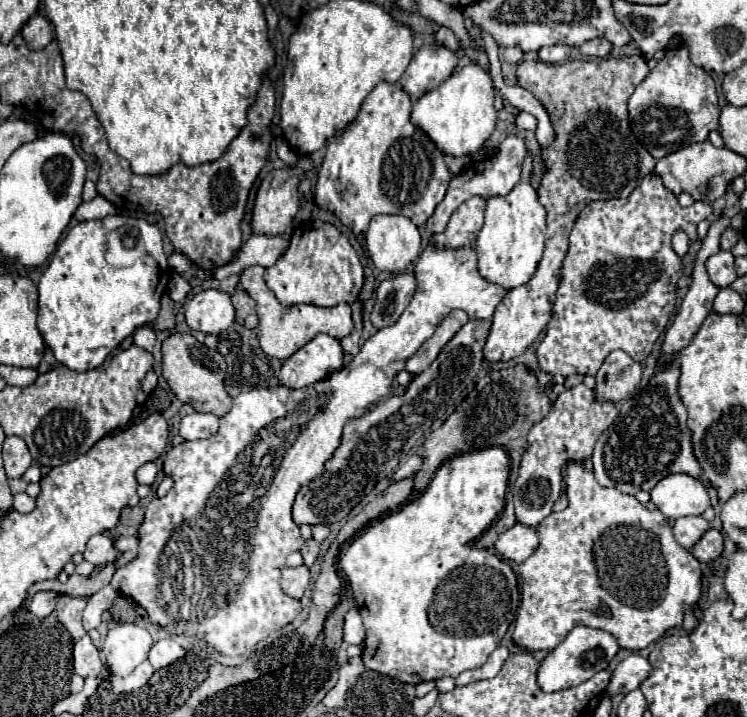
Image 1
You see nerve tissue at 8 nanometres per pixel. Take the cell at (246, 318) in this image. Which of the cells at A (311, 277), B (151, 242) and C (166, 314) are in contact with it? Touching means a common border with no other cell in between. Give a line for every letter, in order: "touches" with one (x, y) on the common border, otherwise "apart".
A: apart
B: apart
C: apart

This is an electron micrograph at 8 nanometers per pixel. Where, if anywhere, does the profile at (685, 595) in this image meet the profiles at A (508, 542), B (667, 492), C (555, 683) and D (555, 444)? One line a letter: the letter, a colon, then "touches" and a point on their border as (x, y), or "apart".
A: touches (534, 549)
B: touches (662, 513)
C: touches (589, 627)
D: touches (564, 469)

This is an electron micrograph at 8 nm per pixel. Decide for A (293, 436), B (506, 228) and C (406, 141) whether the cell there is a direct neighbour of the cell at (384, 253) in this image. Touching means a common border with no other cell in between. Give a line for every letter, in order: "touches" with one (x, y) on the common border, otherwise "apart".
A: touches (418, 256)
B: apart
C: touches (393, 214)

